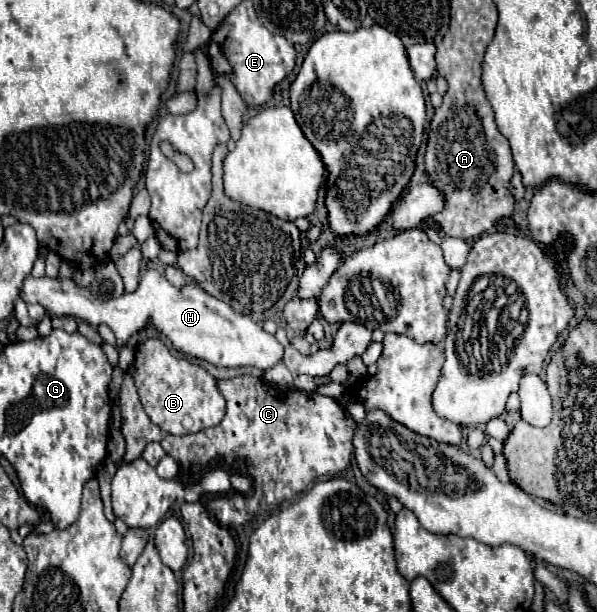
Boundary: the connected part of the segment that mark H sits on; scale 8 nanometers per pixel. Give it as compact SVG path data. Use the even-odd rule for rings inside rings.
M148 269L142 275L140 285L134 293L124 293L122 297L110 301L96 299L88 289L76 285L72 277L28 277L22 285L20 297L26 303L40 303L48 313L58 317L72 315L76 319L88 321L94 327L106 323L114 331L118 345L124 345L136 331L140 331L150 317L156 331L168 337L178 351L190 357L204 359L216 367L250 365L266 371L280 363L284 357L284 347L276 341L276 337L272 333L266 333L248 315L236 313L228 303L204 293L204 289L194 283L176 289L156 269Z

